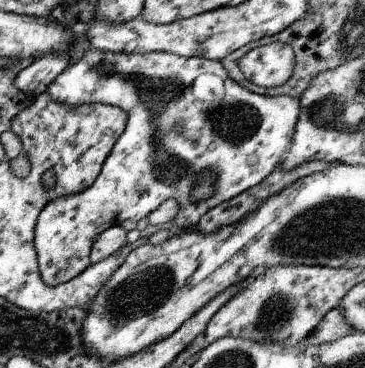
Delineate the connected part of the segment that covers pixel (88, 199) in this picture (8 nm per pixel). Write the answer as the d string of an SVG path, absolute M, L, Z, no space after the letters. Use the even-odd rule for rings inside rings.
M91 47L84 56L77 53L70 66L58 75L57 79L50 85L46 92L49 93L49 96L52 97L53 100L66 104L67 106L74 107L75 105L82 104L103 103L119 107L127 113L125 130L116 140L116 145L114 145L108 157L104 160L96 181L94 181L88 189L81 191L79 194L65 195L56 198L41 211L36 227L35 239L37 262L40 264L41 278L50 287L60 286L63 283L69 282L71 279L76 278L77 275L84 273L84 271L92 265L89 256L91 254L91 246L102 231L106 231L111 225L120 225L122 221L128 221L128 219L134 222L140 221L140 219L148 217L148 215L161 203L164 203L166 199L176 199L179 203L180 210L177 216L172 220L175 225L177 224L182 227L183 231L198 228L198 223L204 214L214 209L219 203L236 198L237 195L243 191L257 186L264 178L268 178L269 175L273 173L274 168L278 167L278 165L284 161L287 151L293 143L293 135L301 113L300 99L291 98L290 96L262 96L258 93L251 92L245 85L241 85L236 80L231 79L230 75L226 73L226 69L222 63L218 60L209 60L196 56L185 58L172 52L125 54L105 52ZM217 74L220 76L220 79L223 79L222 85L224 85L224 87L222 87L222 91L210 91L210 75ZM210 172L215 174L215 194L212 194L208 199L193 202L193 191L203 182L205 174L209 174Z

